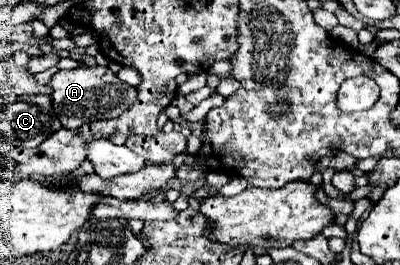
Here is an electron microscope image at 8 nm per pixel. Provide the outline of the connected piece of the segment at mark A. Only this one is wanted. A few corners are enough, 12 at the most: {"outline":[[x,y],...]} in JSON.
{"outline":[[107,66],[59,70],[53,106],[65,128],[117,118],[137,88]]}

